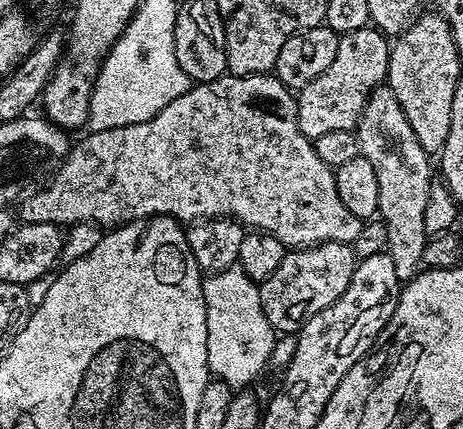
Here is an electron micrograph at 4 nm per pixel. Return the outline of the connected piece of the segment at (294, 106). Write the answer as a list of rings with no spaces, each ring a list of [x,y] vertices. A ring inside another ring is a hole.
[[[254,73],[248,77],[224,75],[215,81],[200,81],[192,84],[185,91],[185,95],[177,95],[169,107],[157,111],[153,119],[145,123],[133,123],[125,127],[113,127],[105,131],[88,132],[88,137],[83,137],[79,142],[70,146],[69,152],[63,158],[61,164],[54,170],[51,182],[44,189],[36,193],[28,192],[18,202],[17,217],[23,223],[49,223],[60,227],[70,227],[90,223],[96,227],[114,227],[126,225],[129,221],[136,221],[142,217],[156,217],[165,215],[173,217],[180,223],[195,223],[200,219],[234,219],[244,227],[254,227],[256,230],[270,233],[276,237],[282,245],[288,247],[310,247],[316,244],[315,237],[315,205],[327,205],[327,229],[332,238],[353,239],[357,231],[361,231],[363,221],[345,203],[341,203],[341,195],[337,195],[337,183],[335,182],[335,170],[326,165],[317,155],[312,138],[306,137],[299,126],[299,103],[296,94],[287,86],[280,83],[279,78],[266,73]]]

